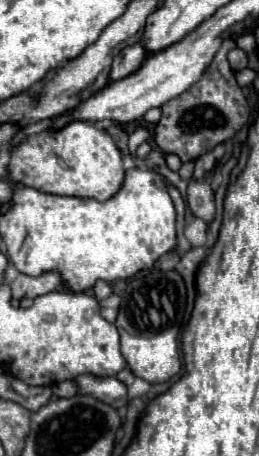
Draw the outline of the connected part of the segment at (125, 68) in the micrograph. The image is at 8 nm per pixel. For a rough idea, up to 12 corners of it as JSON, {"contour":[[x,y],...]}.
{"contour":[[142,43],[122,49],[112,63],[110,79],[134,73],[146,59]]}

